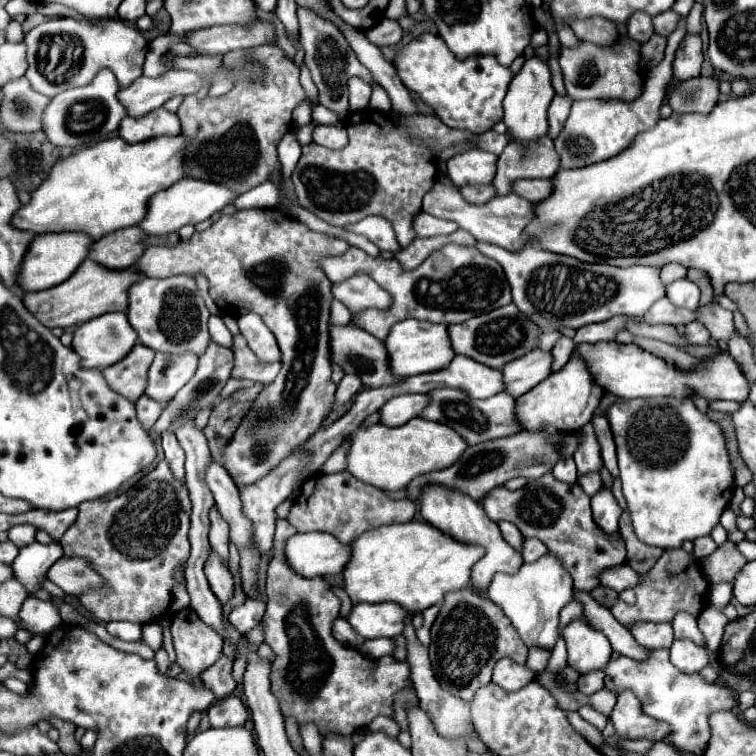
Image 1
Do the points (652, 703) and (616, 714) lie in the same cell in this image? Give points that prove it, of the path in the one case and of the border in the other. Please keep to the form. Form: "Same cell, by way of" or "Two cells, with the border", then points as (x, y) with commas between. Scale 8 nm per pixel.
Two cells, with the border (616, 694), (624, 690), (631, 690), (639, 698), (644, 714), (654, 717), (656, 720), (667, 722), (671, 726), (671, 734), (668, 734), (668, 737)

